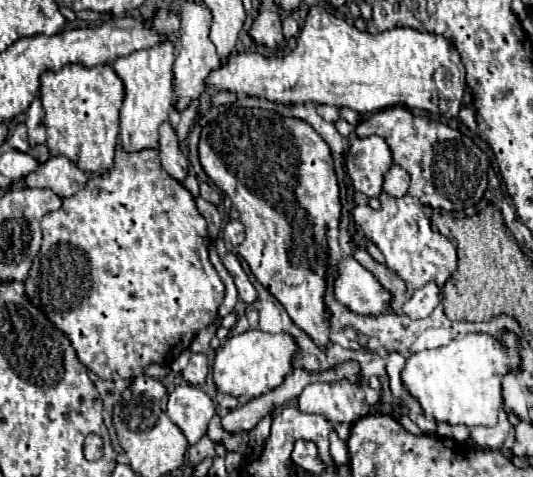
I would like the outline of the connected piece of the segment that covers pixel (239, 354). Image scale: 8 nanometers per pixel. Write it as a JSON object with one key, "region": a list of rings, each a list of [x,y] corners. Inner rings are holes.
{"region":[[[249,329],[241,335],[229,337],[227,343],[217,349],[213,361],[213,381],[221,393],[255,399],[273,391],[285,381],[285,377],[293,371],[293,359],[297,355],[297,341],[289,333],[265,333],[259,329]]]}

